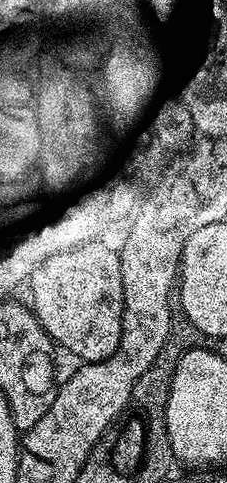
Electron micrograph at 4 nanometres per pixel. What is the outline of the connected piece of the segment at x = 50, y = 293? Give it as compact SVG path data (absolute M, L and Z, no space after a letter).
M92 243L66 255L56 256L47 261L34 276L32 311L42 324L50 339L59 349L67 348L82 362L101 362L109 359L118 349L122 338L122 315L125 296L122 281L122 258L117 251L101 248L101 243Z

